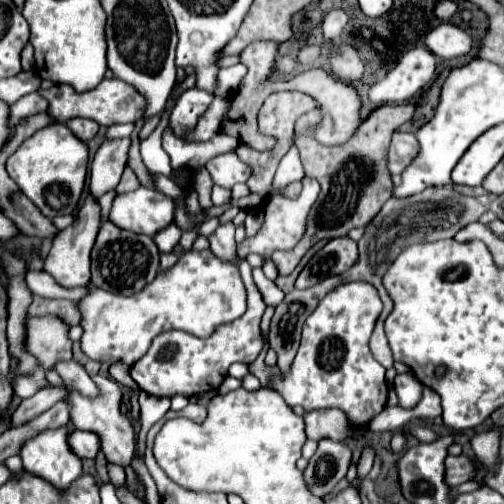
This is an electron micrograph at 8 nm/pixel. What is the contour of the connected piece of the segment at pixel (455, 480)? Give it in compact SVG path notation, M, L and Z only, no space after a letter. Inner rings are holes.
M448 456L446 458L446 484L448 486L460 486L466 480L472 480L476 476L476 462L468 456Z

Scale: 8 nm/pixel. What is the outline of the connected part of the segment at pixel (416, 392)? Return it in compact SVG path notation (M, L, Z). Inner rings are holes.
M398 374L394 388L398 392L402 408L414 408L422 398L422 384L412 374Z

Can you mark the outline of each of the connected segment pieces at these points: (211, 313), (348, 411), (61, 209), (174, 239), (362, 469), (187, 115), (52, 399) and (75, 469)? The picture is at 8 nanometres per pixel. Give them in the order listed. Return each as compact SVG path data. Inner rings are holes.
M188 250L178 258L178 262L172 268L160 270L154 282L150 282L150 286L144 286L140 294L120 296L120 294L112 294L108 290L100 290L88 284L88 294L82 300L78 300L78 310L82 316L80 318L80 326L82 326L80 348L94 362L102 362L108 366L112 366L114 362L122 362L126 366L132 366L138 358L146 354L152 340L166 330L184 330L198 338L210 336L216 330L216 326L232 322L246 312L246 298L246 289L236 264L218 260L210 250L200 250L200 252Z
M346 282L328 292L304 322L300 345L290 372L286 376L280 374L274 378L270 388L278 390L288 406L302 406L304 412L322 408L342 410L352 426L350 438L364 438L370 432L368 428L372 418L384 410L389 391L384 378L386 368L374 360L368 348L368 340L380 310L382 302L378 292L368 282Z
M48 124L22 142L22 146L6 160L6 170L46 218L72 214L78 206L86 180L88 146L76 140L66 124Z
M172 220L166 228L162 228L154 234L154 242L160 252L172 252L172 248L178 244L180 236L182 236L182 228L176 224L176 220Z
M371 445L364 448L357 464L357 476L364 479L373 467L375 452Z
M190 88L190 90L184 90L178 100L176 100L176 106L170 114L170 124L174 128L174 134L178 138L182 138L182 134L186 130L192 130L198 116L206 112L206 108L210 106L212 102L212 94L200 90L200 88Z
M54 386L54 388L42 388L34 396L20 402L20 406L12 414L12 428L26 424L28 420L40 416L48 408L52 408L58 400L64 398L66 386Z
M66 428L46 430L28 440L20 450L26 472L44 478L60 492L64 492L66 486L72 486L82 474L82 460L70 450L66 436Z

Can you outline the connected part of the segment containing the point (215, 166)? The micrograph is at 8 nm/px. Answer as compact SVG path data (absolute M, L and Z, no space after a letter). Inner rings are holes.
M235 151L219 154L206 163L214 184L232 188L238 182L246 182L252 174L252 168L238 158Z

